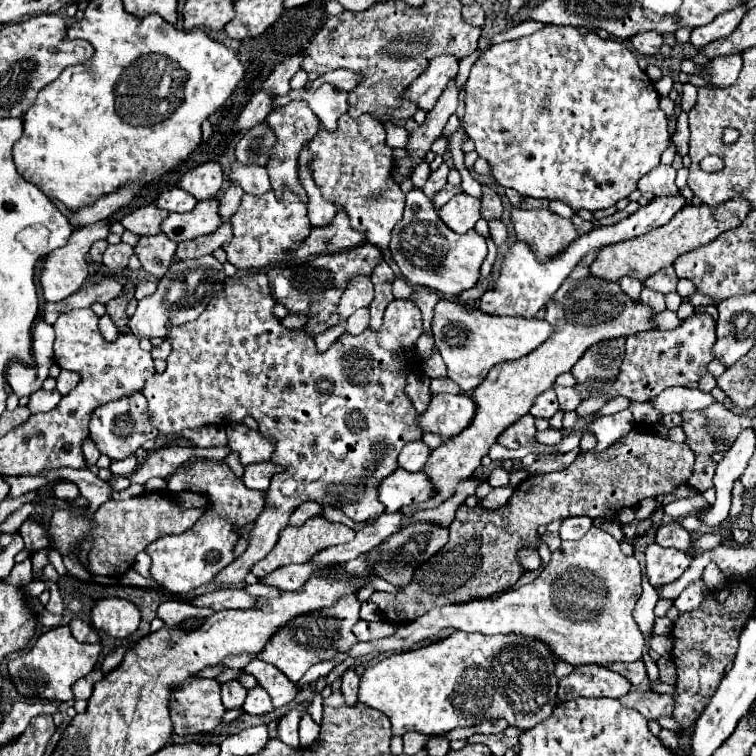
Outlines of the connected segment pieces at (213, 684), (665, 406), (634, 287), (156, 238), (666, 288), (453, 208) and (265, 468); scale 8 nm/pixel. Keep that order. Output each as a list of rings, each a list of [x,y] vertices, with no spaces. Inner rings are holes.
[[[191,679],[177,687],[169,703],[173,733],[195,735],[213,731],[227,709],[221,705],[217,679]]]
[[[671,387],[659,393],[649,401],[651,407],[655,407],[659,413],[681,413],[681,411],[697,411],[705,409],[713,403],[713,397],[709,393],[703,393],[699,389],[687,389],[687,387]]]
[[[623,277],[623,279],[619,281],[619,285],[621,285],[621,289],[623,289],[633,301],[639,301],[639,293],[641,293],[641,289],[643,289],[643,285],[641,285],[639,281],[635,281],[635,279],[631,279],[631,277]]]
[[[157,233],[141,237],[139,245],[135,247],[135,255],[139,255],[141,267],[147,273],[161,279],[175,257],[175,249],[177,249],[175,241],[171,241],[165,233]]]
[[[667,267],[667,269],[655,273],[653,277],[649,277],[649,279],[645,281],[645,285],[647,285],[649,289],[655,289],[655,291],[665,293],[665,295],[671,293],[671,291],[675,291],[675,289],[677,289],[677,275],[675,275],[675,269],[673,269],[673,267]]]
[[[457,193],[447,205],[439,209],[439,217],[455,233],[467,233],[481,219],[481,201],[467,193]]]
[[[255,463],[255,465],[247,465],[245,467],[245,475],[243,475],[243,483],[249,489],[261,491],[265,493],[269,489],[269,481],[275,473],[279,473],[279,465],[269,465],[269,463]]]

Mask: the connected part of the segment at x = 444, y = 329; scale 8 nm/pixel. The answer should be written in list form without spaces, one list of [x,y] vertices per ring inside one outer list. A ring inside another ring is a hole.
[[[441,299],[435,305],[435,315],[431,323],[435,335],[435,347],[439,349],[449,379],[459,385],[463,393],[471,393],[489,373],[489,369],[503,361],[519,359],[551,337],[553,329],[545,319],[521,319],[521,317],[495,317],[481,311],[465,311],[459,303]]]

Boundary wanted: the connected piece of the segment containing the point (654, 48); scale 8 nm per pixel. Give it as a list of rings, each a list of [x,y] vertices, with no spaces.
[[[649,31],[649,33],[637,33],[635,37],[631,37],[631,43],[633,43],[635,51],[641,55],[655,55],[663,41],[661,41],[659,33]]]

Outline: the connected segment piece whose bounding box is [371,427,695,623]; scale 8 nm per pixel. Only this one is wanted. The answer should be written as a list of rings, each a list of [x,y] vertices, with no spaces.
[[[633,427],[625,437],[621,437],[617,443],[607,447],[605,451],[581,451],[575,461],[553,473],[543,475],[529,475],[511,495],[507,505],[499,509],[485,509],[481,505],[467,507],[461,505],[455,513],[455,521],[451,523],[449,531],[449,543],[435,553],[427,563],[423,563],[419,569],[415,569],[411,583],[403,585],[399,593],[373,593],[371,601],[379,607],[381,615],[391,623],[407,623],[415,621],[417,617],[425,615],[429,609],[439,605],[451,605],[451,603],[467,603],[475,597],[489,597],[495,593],[501,593],[505,587],[513,587],[519,577],[525,573],[521,567],[517,555],[525,547],[537,547],[541,543],[541,535],[537,533],[537,527],[549,525],[555,519],[567,519],[573,515],[587,515],[587,517],[607,517],[613,519],[623,507],[635,507],[643,499],[653,499],[661,493],[671,493],[677,485],[685,483],[687,477],[691,477],[691,469],[695,463],[695,453],[691,453],[691,447],[687,443],[675,443],[667,437],[657,435],[649,427]]]

